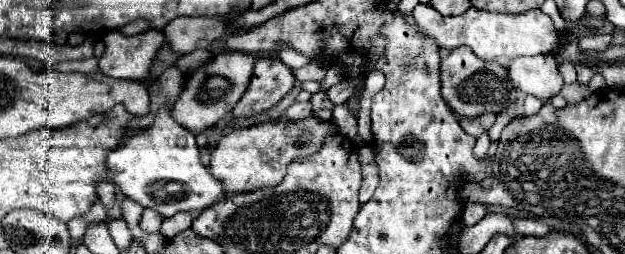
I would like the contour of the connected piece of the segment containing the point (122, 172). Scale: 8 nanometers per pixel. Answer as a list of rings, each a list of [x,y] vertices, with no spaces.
[[[160,106],[154,124],[146,130],[134,132],[106,158],[108,180],[120,188],[120,192],[138,202],[142,208],[156,210],[162,218],[170,218],[176,212],[198,212],[224,198],[220,182],[216,182],[206,166],[200,162],[194,134],[176,124],[170,116],[170,106]]]

